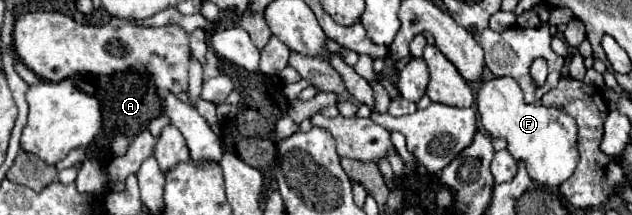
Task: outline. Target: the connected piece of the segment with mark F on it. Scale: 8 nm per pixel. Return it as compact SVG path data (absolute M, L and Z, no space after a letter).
M490 77L482 79L476 89L476 107L480 125L496 139L504 139L508 143L508 151L516 161L524 161L528 175L540 185L562 185L576 169L578 149L576 149L576 119L558 107L546 107L542 103L526 103L524 93L516 79L512 77Z

